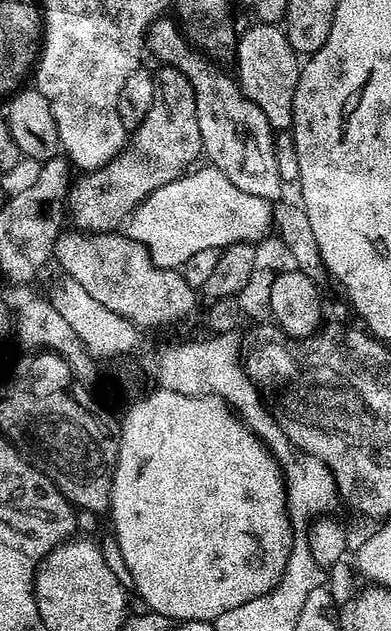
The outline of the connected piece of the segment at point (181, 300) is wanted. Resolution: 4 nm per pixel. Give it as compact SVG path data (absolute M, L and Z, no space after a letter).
M62 232L56 237L52 246L53 259L57 261L67 277L79 282L84 290L100 304L104 304L114 313L131 321L136 327L158 328L174 324L190 315L196 306L195 287L186 284L183 273L179 269L164 270L156 266L144 245L122 232L88 235L84 232Z

